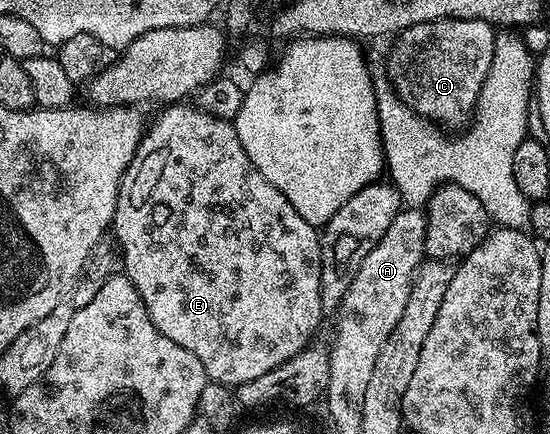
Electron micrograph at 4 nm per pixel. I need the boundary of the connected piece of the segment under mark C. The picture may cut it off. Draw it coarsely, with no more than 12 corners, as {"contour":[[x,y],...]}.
{"contour":[[453,17],[391,42],[388,77],[417,117],[463,130],[497,30]]}

